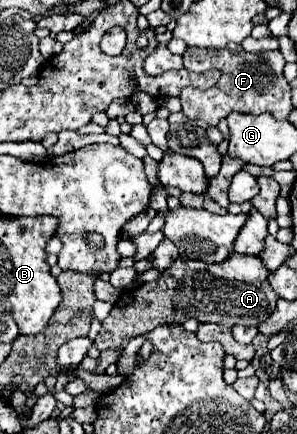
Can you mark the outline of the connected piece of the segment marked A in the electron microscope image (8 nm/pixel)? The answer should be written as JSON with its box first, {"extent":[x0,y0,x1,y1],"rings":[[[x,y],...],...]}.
{"extent":[93,253,279,351],"rings":[[[231,253],[227,261],[215,265],[179,257],[157,281],[127,289],[121,295],[109,317],[101,321],[101,331],[95,337],[93,347],[99,351],[121,351],[133,337],[149,333],[159,325],[183,325],[191,317],[197,317],[201,323],[217,323],[227,327],[259,327],[275,311],[279,299],[279,295],[271,289],[267,275],[267,267],[259,261],[259,257],[251,255]]]}

